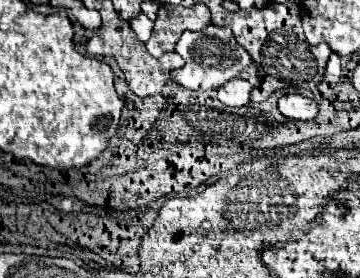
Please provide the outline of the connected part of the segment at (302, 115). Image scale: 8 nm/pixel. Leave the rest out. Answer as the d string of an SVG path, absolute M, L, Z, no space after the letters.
M283 95L279 99L279 111L287 117L287 119L295 119L295 121L309 121L315 119L319 113L319 107L313 99L307 99L303 95Z

